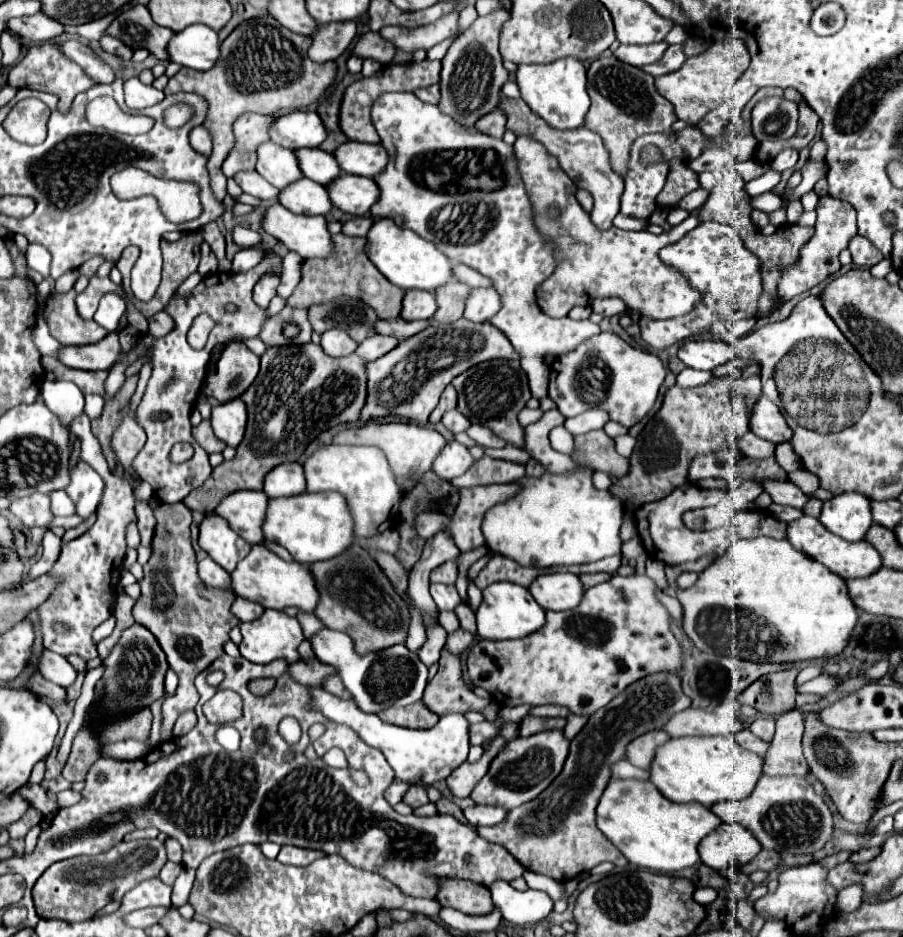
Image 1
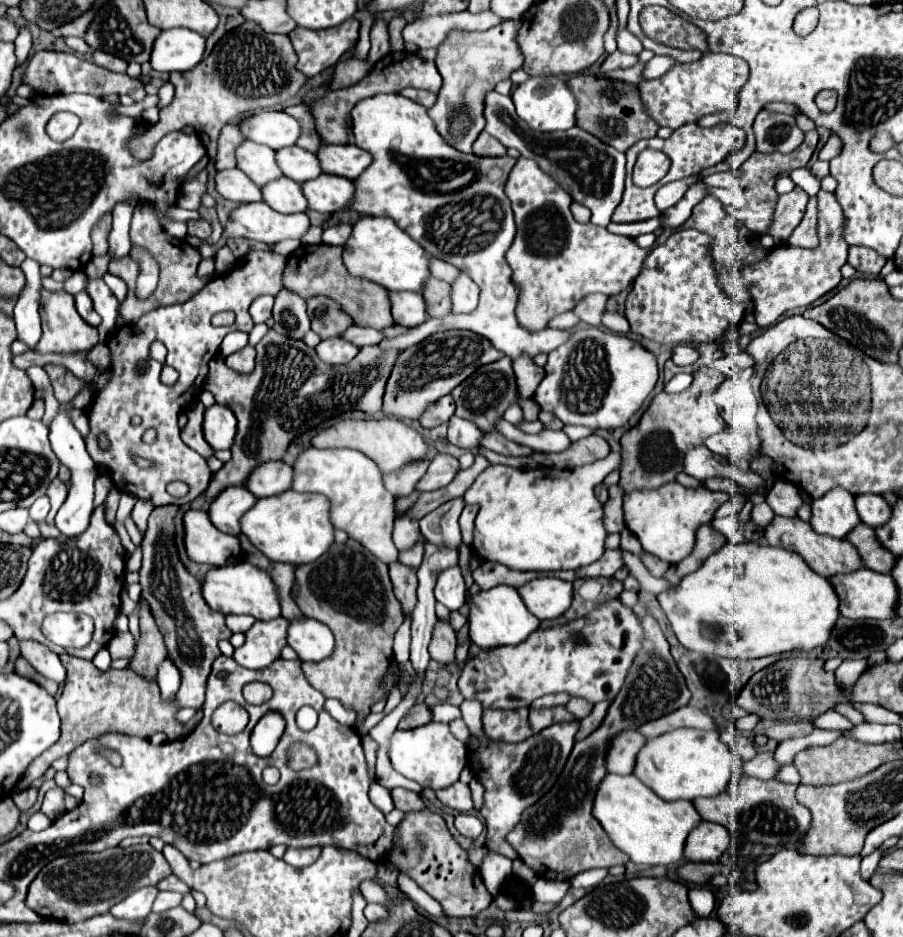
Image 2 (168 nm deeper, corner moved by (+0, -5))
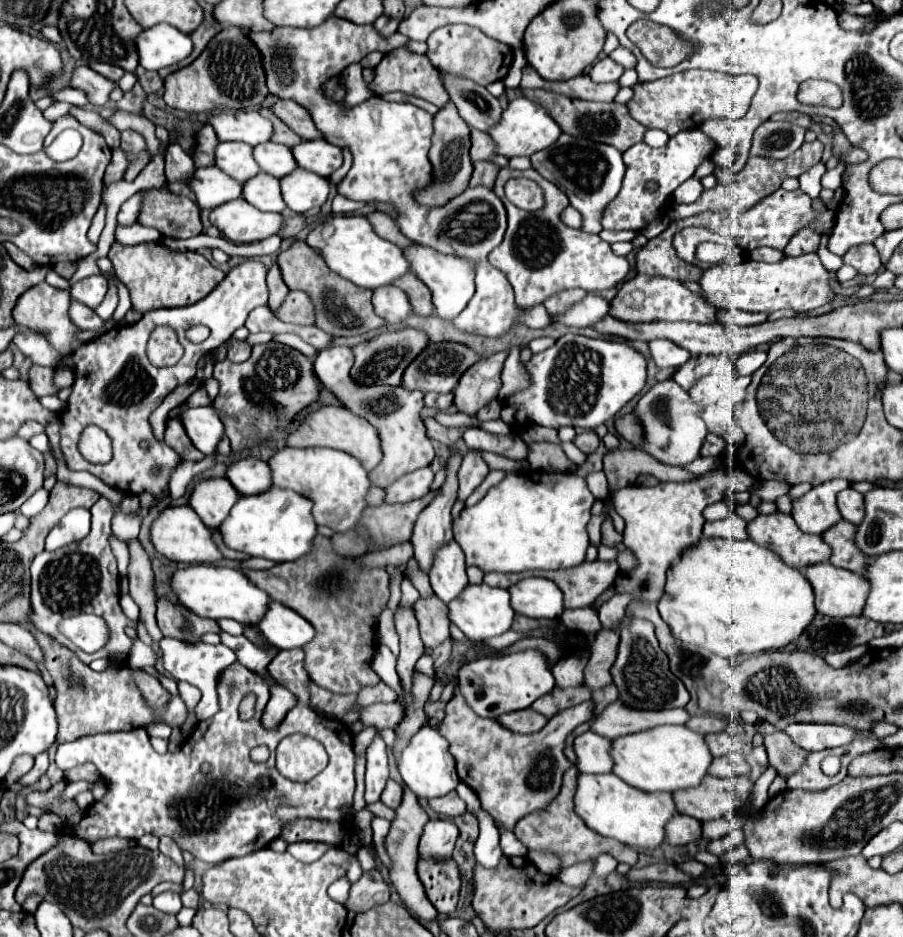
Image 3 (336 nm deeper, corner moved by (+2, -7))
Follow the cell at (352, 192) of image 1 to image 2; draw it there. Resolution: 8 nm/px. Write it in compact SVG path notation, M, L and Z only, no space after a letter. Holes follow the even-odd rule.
M325 173L305 181L301 187L307 199L307 207L325 215L343 211L353 197L353 181Z

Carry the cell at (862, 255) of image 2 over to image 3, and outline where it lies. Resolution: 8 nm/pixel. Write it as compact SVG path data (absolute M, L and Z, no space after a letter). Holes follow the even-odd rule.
M857 245L843 255L843 263L857 269L859 275L873 275L881 267L879 251L875 245Z

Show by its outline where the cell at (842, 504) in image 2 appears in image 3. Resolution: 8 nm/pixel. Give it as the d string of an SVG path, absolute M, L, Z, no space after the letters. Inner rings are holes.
M845 479L827 481L819 487L813 487L807 495L793 501L793 519L799 529L805 533L823 535L829 527L839 523L843 517L837 511L837 493L847 489L849 483Z

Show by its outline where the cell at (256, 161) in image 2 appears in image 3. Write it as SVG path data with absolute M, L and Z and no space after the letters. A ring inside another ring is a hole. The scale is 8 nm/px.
M219 143L215 149L217 167L227 175L233 175L237 181L245 183L261 169L253 159L253 147L247 143Z

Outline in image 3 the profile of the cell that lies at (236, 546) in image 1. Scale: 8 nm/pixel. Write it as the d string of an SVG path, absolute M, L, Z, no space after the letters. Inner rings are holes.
M167 507L165 511L161 511L161 515L153 521L151 541L161 555L165 555L177 563L181 561L181 563L189 563L189 565L203 565L203 563L217 563L223 559L223 553L215 545L211 531L195 515L195 511L191 507Z

